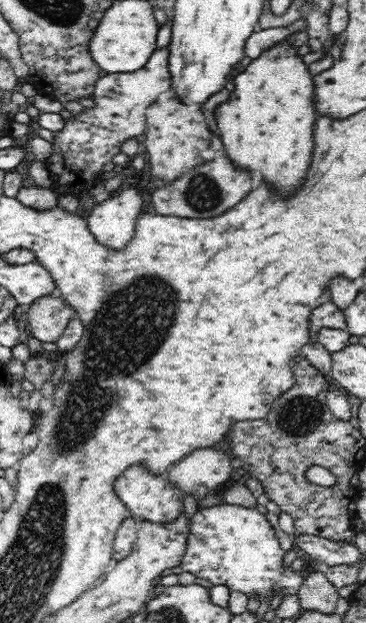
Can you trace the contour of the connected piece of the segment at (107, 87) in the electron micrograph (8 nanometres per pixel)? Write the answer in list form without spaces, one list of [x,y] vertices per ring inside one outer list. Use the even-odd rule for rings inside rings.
[[[169,47],[155,51],[150,60],[144,64],[142,69],[132,71],[132,73],[108,74],[100,77],[94,85],[94,91],[90,99],[94,101],[93,107],[84,107],[79,114],[72,115],[64,119],[64,125],[60,131],[54,131],[52,144],[52,153],[46,159],[46,168],[51,173],[53,180],[52,191],[58,196],[80,195],[82,192],[89,191],[97,179],[100,179],[102,167],[106,163],[112,162],[112,158],[121,153],[120,147],[129,139],[136,139],[142,135],[146,129],[147,109],[156,103],[158,95],[168,91],[172,85],[172,78],[168,71]]]

